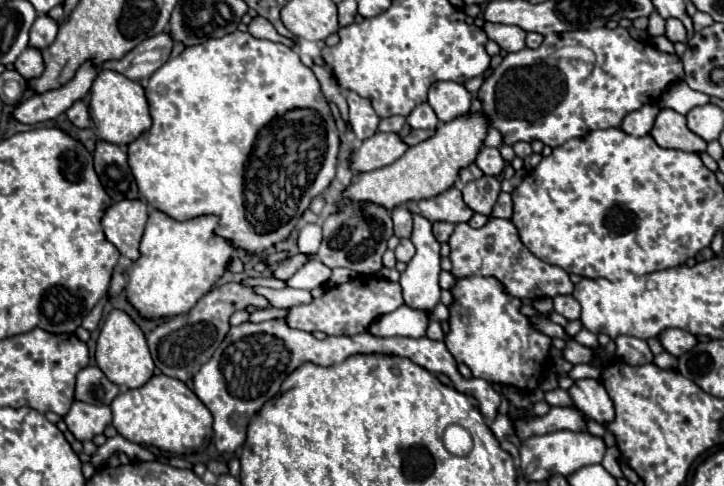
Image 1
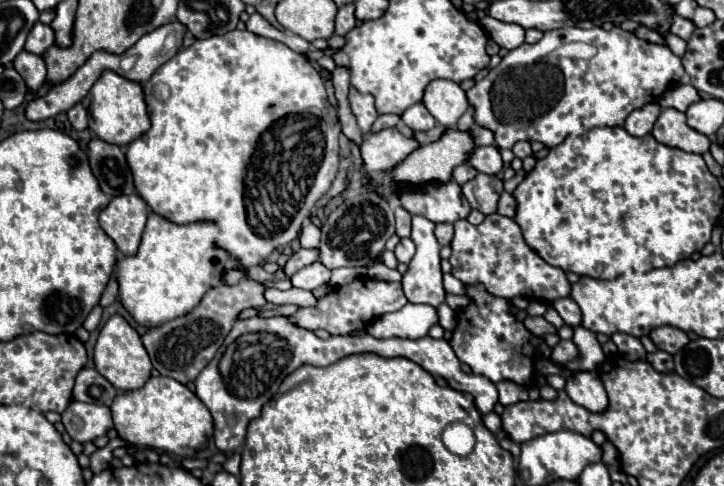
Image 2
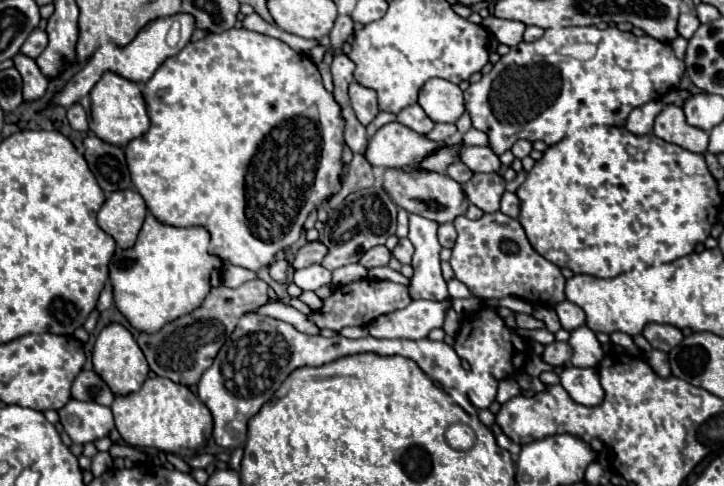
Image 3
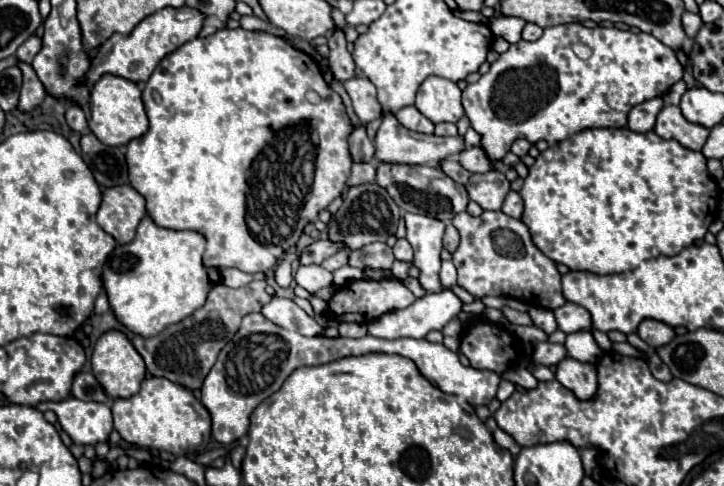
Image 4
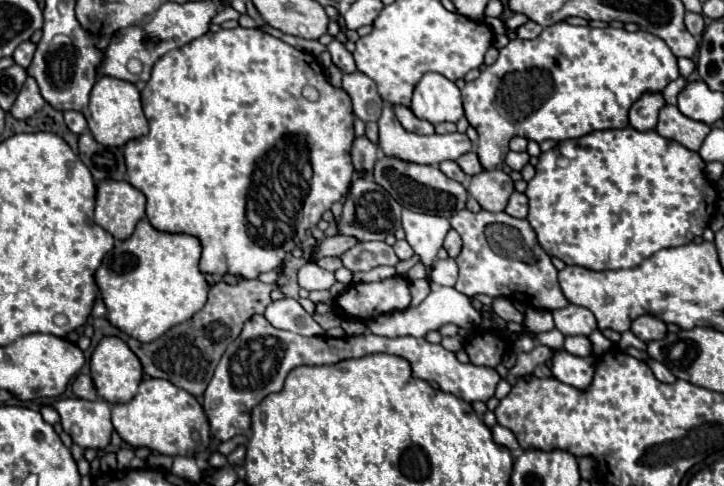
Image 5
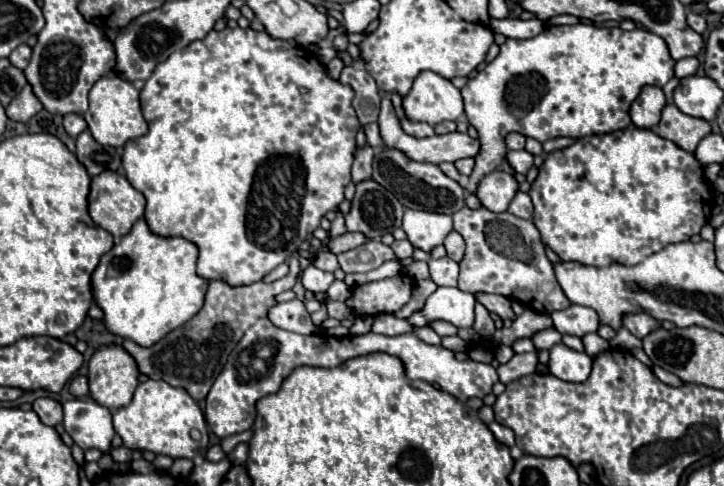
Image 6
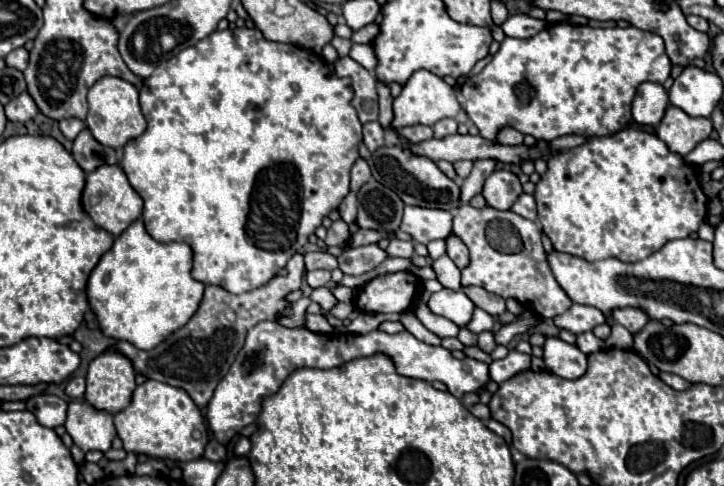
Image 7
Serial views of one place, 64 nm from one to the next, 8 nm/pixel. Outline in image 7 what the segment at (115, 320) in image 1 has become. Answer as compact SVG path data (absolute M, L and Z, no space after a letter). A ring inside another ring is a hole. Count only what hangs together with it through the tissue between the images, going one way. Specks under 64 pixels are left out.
M106 350L88 366L84 400L98 410L116 414L130 404L134 388L136 372L132 362L116 350Z

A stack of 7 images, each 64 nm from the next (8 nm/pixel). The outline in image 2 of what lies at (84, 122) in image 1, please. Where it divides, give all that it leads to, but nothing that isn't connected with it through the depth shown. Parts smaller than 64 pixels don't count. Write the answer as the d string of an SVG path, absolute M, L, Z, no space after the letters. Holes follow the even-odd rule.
M76 104L68 110L68 118L76 130L84 130L88 126L88 110L82 104Z

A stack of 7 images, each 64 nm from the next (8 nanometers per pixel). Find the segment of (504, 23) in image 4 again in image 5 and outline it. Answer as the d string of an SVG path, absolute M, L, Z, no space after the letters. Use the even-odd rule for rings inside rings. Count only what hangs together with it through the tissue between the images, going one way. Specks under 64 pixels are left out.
M514 14L514 16L510 16L508 20L504 20L504 28L506 28L506 34L508 34L510 40L516 38L516 30L518 30L526 20L528 20L528 18L526 18L524 14Z

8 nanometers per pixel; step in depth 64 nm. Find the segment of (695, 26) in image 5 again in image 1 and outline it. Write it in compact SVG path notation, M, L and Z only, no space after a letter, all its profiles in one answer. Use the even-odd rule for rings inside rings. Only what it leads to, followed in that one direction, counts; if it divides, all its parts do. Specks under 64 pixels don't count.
M678 18L666 20L666 38L670 42L686 42L686 28Z

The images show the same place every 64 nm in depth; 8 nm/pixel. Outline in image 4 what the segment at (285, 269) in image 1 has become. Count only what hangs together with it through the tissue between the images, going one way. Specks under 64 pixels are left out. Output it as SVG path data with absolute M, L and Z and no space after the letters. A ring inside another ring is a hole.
M316 240L302 250L300 264L320 264L324 258L332 256L338 248L340 248L340 244L334 244L330 240Z

